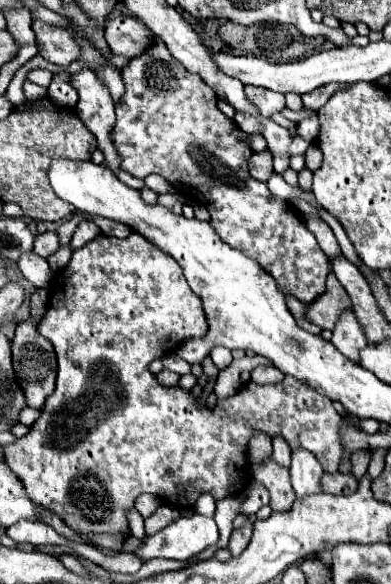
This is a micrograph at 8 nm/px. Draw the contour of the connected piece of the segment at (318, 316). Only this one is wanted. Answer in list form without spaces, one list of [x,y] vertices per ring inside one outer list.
[[[329,271],[327,277],[327,291],[323,295],[319,295],[313,303],[307,305],[305,317],[319,325],[321,329],[333,329],[337,317],[341,315],[341,309],[349,309],[351,301],[349,295],[345,293],[343,285],[337,281],[335,273]]]

